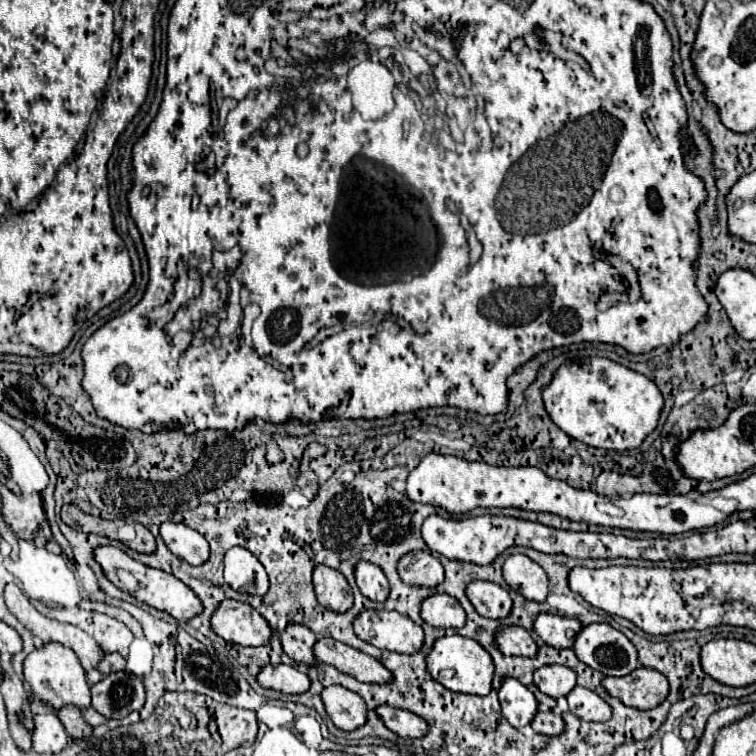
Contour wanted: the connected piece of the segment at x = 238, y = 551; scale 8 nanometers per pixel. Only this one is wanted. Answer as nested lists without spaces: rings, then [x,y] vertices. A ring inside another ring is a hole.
[[[241,546],[225,554],[225,582],[243,594],[265,596],[269,590],[269,578],[263,564]]]

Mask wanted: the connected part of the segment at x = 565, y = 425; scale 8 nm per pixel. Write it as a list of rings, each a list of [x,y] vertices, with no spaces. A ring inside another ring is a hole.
[[[589,358],[585,362],[565,362],[555,372],[555,378],[543,390],[545,408],[557,426],[575,440],[581,440],[595,448],[605,450],[631,450],[639,448],[641,442],[657,428],[657,420],[663,410],[663,396],[659,388],[643,374],[629,370],[607,358]]]

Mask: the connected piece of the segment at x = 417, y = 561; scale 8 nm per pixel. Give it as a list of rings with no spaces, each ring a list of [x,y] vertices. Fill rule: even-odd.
[[[409,552],[399,560],[399,576],[407,586],[435,588],[443,582],[443,566],[431,552]]]

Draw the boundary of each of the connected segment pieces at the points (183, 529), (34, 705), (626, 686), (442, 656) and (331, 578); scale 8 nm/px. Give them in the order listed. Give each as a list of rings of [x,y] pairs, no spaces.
[[[161,524],[161,538],[177,558],[189,562],[191,566],[201,566],[209,560],[209,542],[185,524]]]
[[[33,698],[29,702],[29,712],[33,714],[33,720],[37,722],[37,730],[31,734],[33,736],[33,748],[37,752],[45,752],[45,754],[57,754],[61,752],[69,738],[65,734],[65,728],[61,726],[59,718],[55,712],[49,710],[49,706],[45,706],[45,702]]]
[[[637,668],[621,678],[603,678],[603,688],[625,706],[649,710],[659,706],[669,694],[667,678],[653,668]]]
[[[459,634],[439,638],[435,642],[431,654],[427,656],[427,668],[433,676],[433,680],[441,682],[445,688],[449,688],[453,692],[479,694],[479,696],[487,696],[491,692],[491,682],[493,682],[493,672],[495,672],[493,658],[477,640],[463,638]]]
[[[317,566],[317,570],[313,572],[313,586],[321,606],[333,612],[347,612],[353,606],[351,586],[339,570]]]

